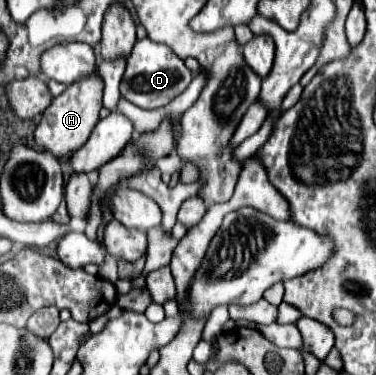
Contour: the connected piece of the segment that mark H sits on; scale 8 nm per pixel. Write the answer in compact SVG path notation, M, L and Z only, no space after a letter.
M98 69L80 79L78 83L72 83L66 87L66 91L58 97L52 99L52 105L44 111L40 125L34 131L34 139L36 143L50 151L52 155L56 155L58 159L64 155L70 155L72 151L76 151L76 147L82 147L84 141L88 139L88 135L92 133L94 125L98 123L98 113L102 109L102 89L104 89L104 81L98 75Z

